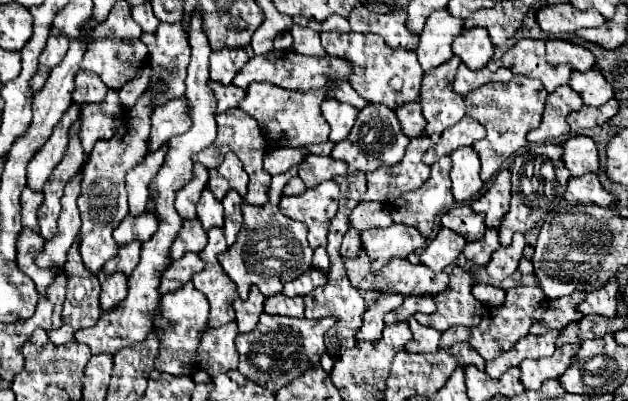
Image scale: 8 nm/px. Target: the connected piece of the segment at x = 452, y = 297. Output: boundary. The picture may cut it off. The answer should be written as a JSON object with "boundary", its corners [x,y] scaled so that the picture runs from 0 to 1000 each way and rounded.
{"boundary":[[[726,663],[717,678],[713,718],[704,733],[691,738],[694,778],[691,783],[662,783],[659,793],[669,808],[688,813],[701,828],[726,808],[761,813],[771,783],[771,758],[752,738],[748,718],[752,718],[752,703],[745,683]]]}

